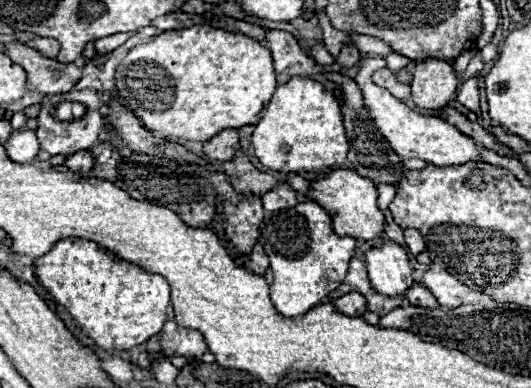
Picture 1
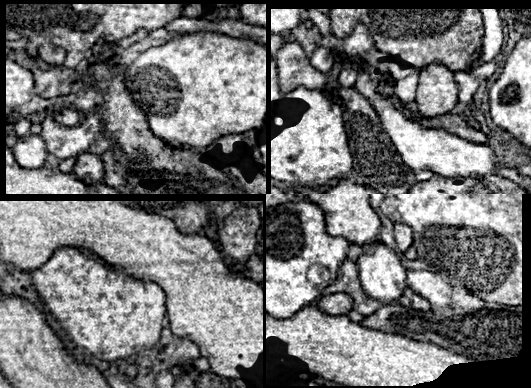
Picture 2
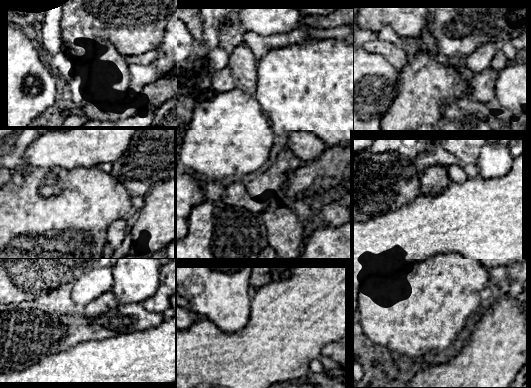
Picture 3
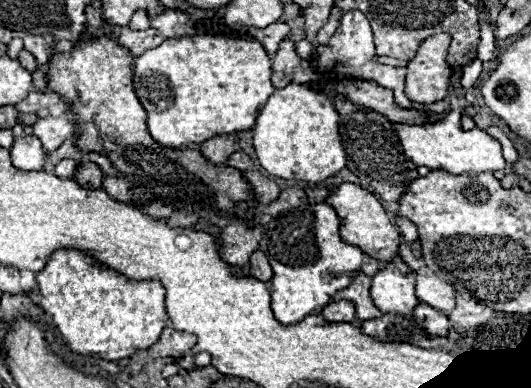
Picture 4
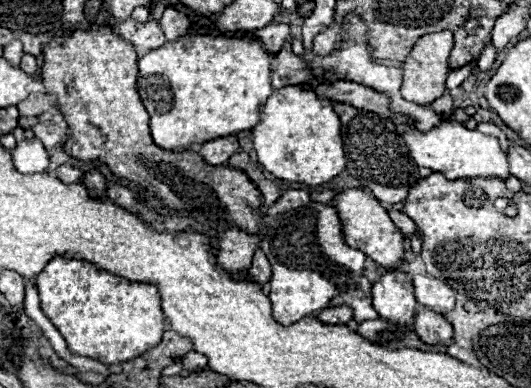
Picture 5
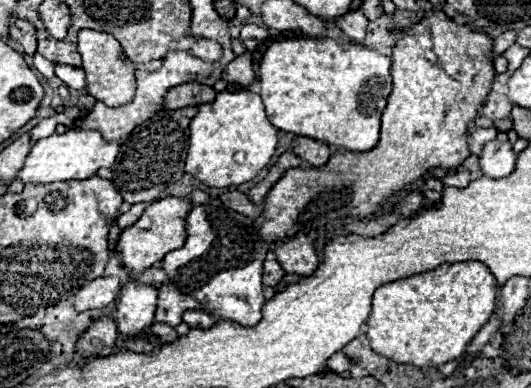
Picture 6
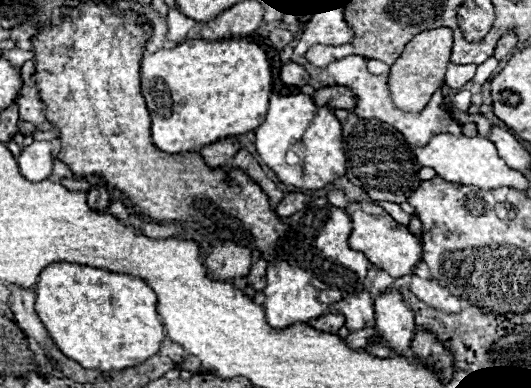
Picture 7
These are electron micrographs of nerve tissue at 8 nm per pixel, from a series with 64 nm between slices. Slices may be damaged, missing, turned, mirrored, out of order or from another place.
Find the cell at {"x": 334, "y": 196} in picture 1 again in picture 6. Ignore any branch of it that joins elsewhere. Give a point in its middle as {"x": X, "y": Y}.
{"x": 161, "y": 229}

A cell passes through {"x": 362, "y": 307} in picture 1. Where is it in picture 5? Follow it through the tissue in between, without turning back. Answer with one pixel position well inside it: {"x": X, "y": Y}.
{"x": 341, "y": 315}

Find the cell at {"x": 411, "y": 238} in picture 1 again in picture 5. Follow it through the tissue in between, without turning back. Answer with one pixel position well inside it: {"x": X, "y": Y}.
{"x": 406, "y": 225}

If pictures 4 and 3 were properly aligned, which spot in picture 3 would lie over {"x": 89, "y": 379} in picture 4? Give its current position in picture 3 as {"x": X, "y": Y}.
{"x": 436, "y": 378}

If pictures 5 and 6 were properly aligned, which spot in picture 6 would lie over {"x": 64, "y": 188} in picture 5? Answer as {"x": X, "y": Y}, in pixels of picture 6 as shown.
{"x": 466, "y": 188}

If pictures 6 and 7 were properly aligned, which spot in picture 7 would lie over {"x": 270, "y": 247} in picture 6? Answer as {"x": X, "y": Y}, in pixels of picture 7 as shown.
{"x": 260, "y": 247}

